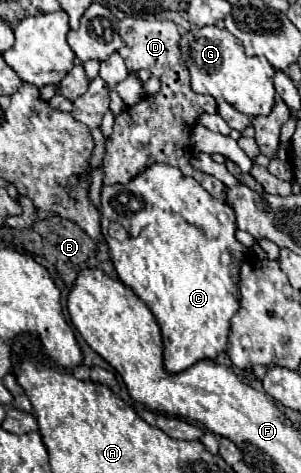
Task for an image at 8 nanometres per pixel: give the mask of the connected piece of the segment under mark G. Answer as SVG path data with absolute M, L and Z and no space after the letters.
M215 25L193 27L181 37L181 53L191 73L191 89L195 93L211 95L217 101L227 101L237 111L251 117L271 113L275 103L275 69L269 65L269 61L265 61L265 57L247 57L241 41L227 29L219 29Z

